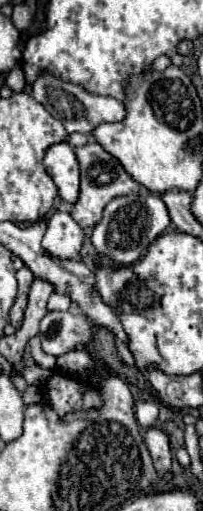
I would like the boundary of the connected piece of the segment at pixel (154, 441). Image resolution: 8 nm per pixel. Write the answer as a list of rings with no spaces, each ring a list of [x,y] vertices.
[[[150,427],[146,433],[144,433],[144,441],[146,441],[146,447],[154,459],[154,467],[158,473],[166,473],[170,469],[170,463],[172,463],[172,455],[170,455],[170,441],[168,441],[168,435],[160,429],[154,429]]]

